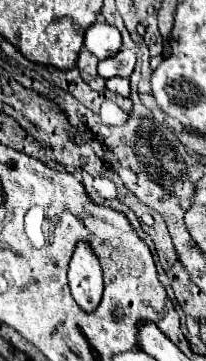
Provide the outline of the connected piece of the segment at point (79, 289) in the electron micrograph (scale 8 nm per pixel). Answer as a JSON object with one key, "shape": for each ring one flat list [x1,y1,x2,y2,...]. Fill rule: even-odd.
{"shape":[[79,241,69,261,69,287,77,305,85,311,93,311,103,293,103,269,99,257,91,251,87,241]]}

